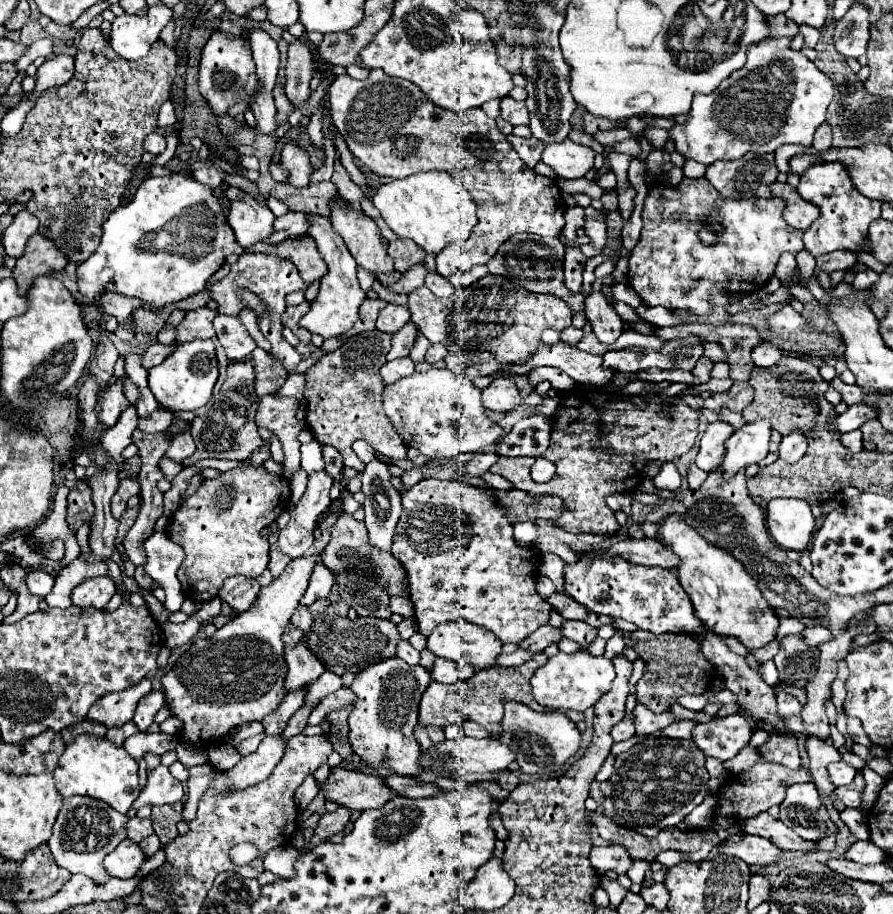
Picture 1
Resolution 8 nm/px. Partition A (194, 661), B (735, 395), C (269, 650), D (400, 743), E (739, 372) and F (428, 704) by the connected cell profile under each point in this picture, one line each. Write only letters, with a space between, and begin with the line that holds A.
A C
B
D
E
F

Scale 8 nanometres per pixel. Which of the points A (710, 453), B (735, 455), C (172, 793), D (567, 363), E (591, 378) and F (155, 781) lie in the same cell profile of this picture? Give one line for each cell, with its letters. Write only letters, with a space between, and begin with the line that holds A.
A
B
C F
D E

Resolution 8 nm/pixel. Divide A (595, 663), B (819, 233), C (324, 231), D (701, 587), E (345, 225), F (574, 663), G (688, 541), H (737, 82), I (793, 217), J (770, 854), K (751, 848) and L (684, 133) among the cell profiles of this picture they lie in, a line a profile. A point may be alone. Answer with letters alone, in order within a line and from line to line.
A F
B
C
D G
E
H L
I
J K

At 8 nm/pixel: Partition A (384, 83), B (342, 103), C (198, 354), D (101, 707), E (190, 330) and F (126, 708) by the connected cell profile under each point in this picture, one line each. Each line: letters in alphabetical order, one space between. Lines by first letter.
A B
C
D F
E

